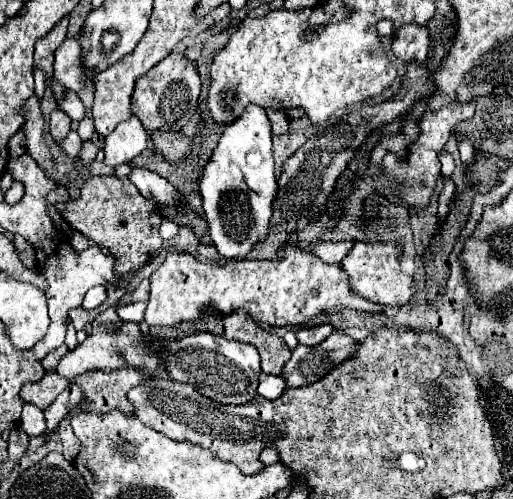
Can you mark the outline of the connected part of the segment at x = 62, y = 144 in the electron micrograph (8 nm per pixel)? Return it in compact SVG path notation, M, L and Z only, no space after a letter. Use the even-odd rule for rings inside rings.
M74 130L68 134L68 138L56 142L56 146L58 146L66 156L70 156L70 158L76 158L76 156L78 156L80 144L82 144L82 140L80 140L80 136L78 136Z

